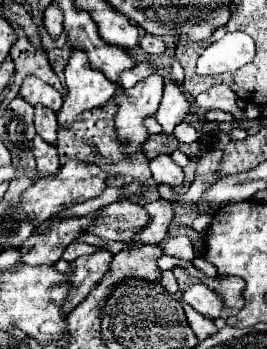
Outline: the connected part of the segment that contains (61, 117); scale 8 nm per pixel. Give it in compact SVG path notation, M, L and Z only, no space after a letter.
M72 52L66 68L66 98L62 108L56 112L58 124L70 128L84 112L102 108L118 90L114 82L110 82L100 70L92 70L86 54Z

